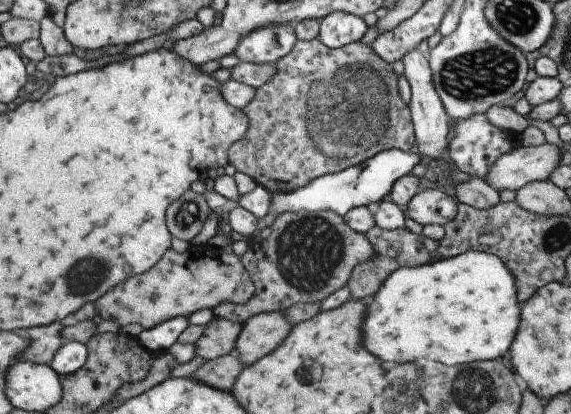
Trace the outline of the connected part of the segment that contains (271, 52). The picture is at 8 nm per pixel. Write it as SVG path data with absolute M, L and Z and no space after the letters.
M268 25L243 36L233 53L241 62L274 65L290 52L296 41L293 25Z

